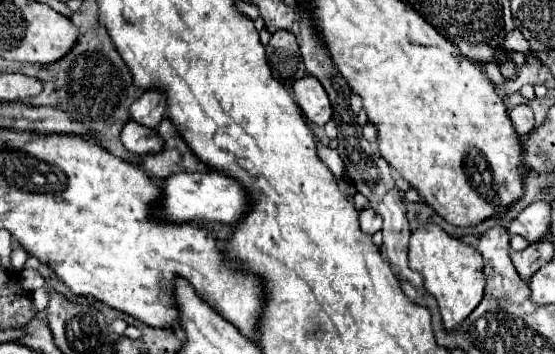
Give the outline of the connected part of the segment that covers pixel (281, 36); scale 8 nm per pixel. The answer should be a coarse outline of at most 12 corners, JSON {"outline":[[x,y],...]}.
{"outline":[[277,31],[267,45],[271,73],[287,89],[305,77],[291,31]]}

